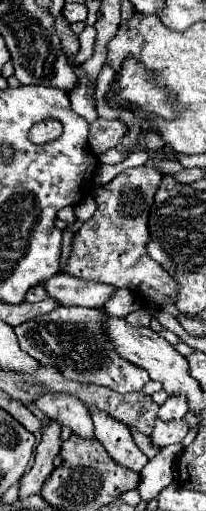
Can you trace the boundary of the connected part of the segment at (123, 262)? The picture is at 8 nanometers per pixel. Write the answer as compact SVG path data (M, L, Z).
M135 167L119 173L111 183L99 187L95 191L95 201L97 201L97 211L95 215L81 225L81 229L75 233L71 241L71 253L65 265L65 271L73 277L85 279L85 281L97 281L113 287L125 287L141 297L147 299L147 303L155 305L157 309L167 301L177 303L177 291L179 285L177 281L157 263L149 257L147 253L147 243L149 243L149 231L147 231L147 221L149 221L149 209L153 205L153 195L161 183L161 171L151 169L151 167Z

